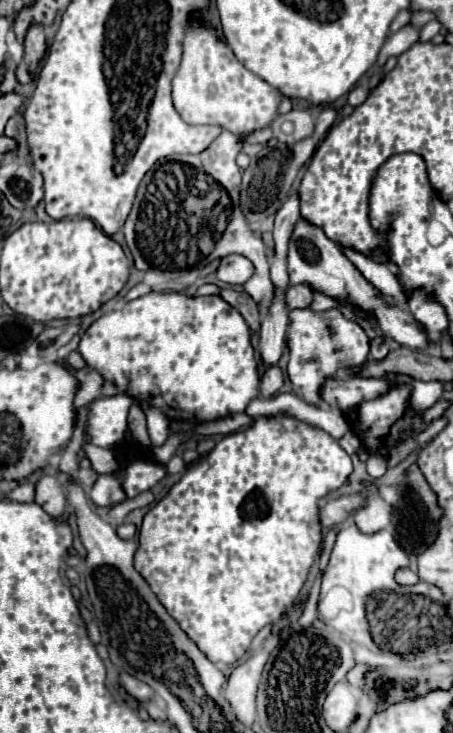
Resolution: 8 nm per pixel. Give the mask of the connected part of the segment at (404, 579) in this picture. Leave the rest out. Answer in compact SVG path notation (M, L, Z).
M401 568L395 574L395 582L397 584L417 584L419 582L419 576L415 572L411 572L409 568Z

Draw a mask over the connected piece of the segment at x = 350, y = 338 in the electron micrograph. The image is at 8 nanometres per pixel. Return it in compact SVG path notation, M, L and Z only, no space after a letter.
M291 310L289 312L289 334L287 334L287 342L289 342L289 380L295 386L295 392L299 396L303 396L309 404L317 404L319 402L319 382L323 382L323 378L331 378L331 376L351 376L353 372L357 372L363 362L369 356L369 338L363 332L363 328L347 318L343 318L337 310L329 310L323 316L315 314L311 310Z

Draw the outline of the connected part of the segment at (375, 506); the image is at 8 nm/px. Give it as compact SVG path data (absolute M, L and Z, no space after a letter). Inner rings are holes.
M367 484L365 492L365 506L359 508L353 514L353 524L363 532L363 534L375 534L383 528L387 528L391 522L391 514L387 510L387 504L379 498L377 488Z

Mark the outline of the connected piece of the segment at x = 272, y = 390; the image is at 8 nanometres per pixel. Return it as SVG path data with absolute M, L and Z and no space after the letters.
M267 366L263 378L261 378L261 394L265 398L273 396L279 392L279 388L283 386L283 370L279 366Z

